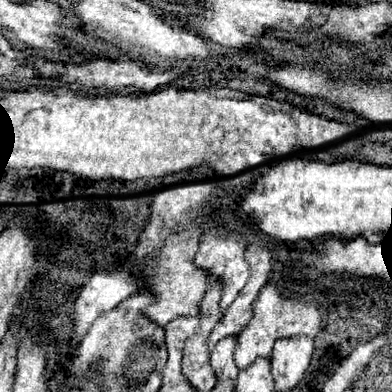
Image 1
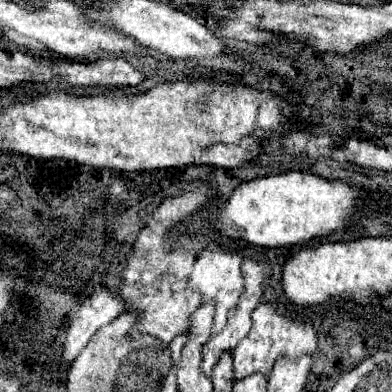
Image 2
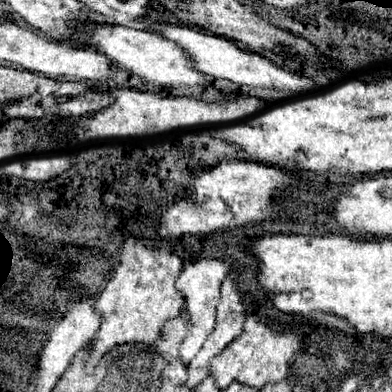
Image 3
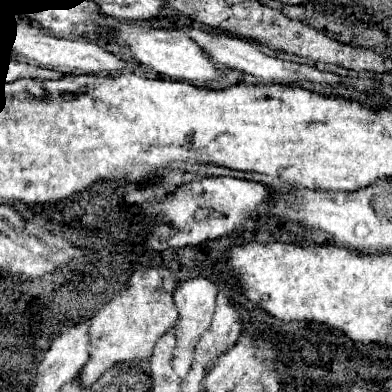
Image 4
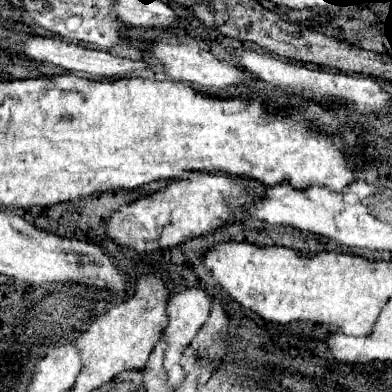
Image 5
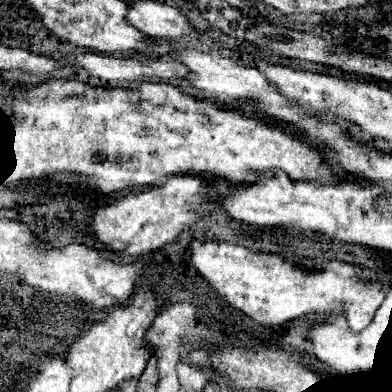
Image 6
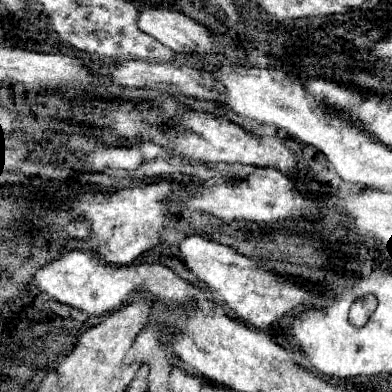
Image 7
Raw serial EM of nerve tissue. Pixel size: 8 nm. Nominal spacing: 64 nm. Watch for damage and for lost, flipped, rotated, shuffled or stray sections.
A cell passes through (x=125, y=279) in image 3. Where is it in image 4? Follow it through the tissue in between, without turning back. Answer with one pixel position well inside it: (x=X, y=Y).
(x=126, y=330)

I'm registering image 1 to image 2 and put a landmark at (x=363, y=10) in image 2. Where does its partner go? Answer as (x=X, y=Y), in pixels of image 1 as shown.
(x=365, y=19)

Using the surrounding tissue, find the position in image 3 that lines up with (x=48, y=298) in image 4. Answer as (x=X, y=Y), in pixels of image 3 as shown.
(x=45, y=287)

